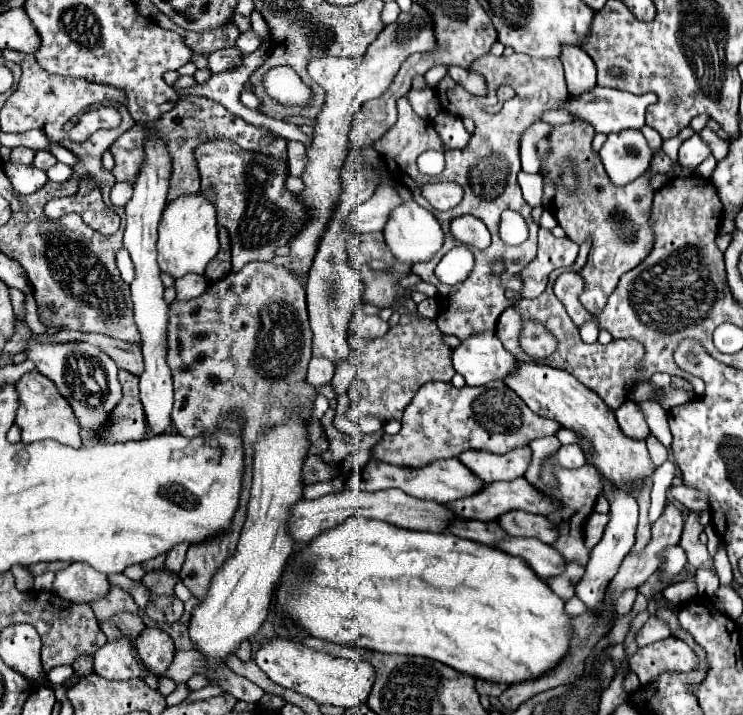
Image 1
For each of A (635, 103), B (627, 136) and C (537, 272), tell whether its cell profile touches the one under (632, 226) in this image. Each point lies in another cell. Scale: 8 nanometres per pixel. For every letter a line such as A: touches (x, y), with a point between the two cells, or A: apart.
A: touches (589, 124)
B: touches (628, 182)
C: touches (573, 240)

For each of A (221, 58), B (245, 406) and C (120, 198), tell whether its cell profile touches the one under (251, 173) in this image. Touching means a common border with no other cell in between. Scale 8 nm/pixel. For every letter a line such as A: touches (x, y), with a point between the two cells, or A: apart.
A: apart
B: touches (249, 262)
C: apart

